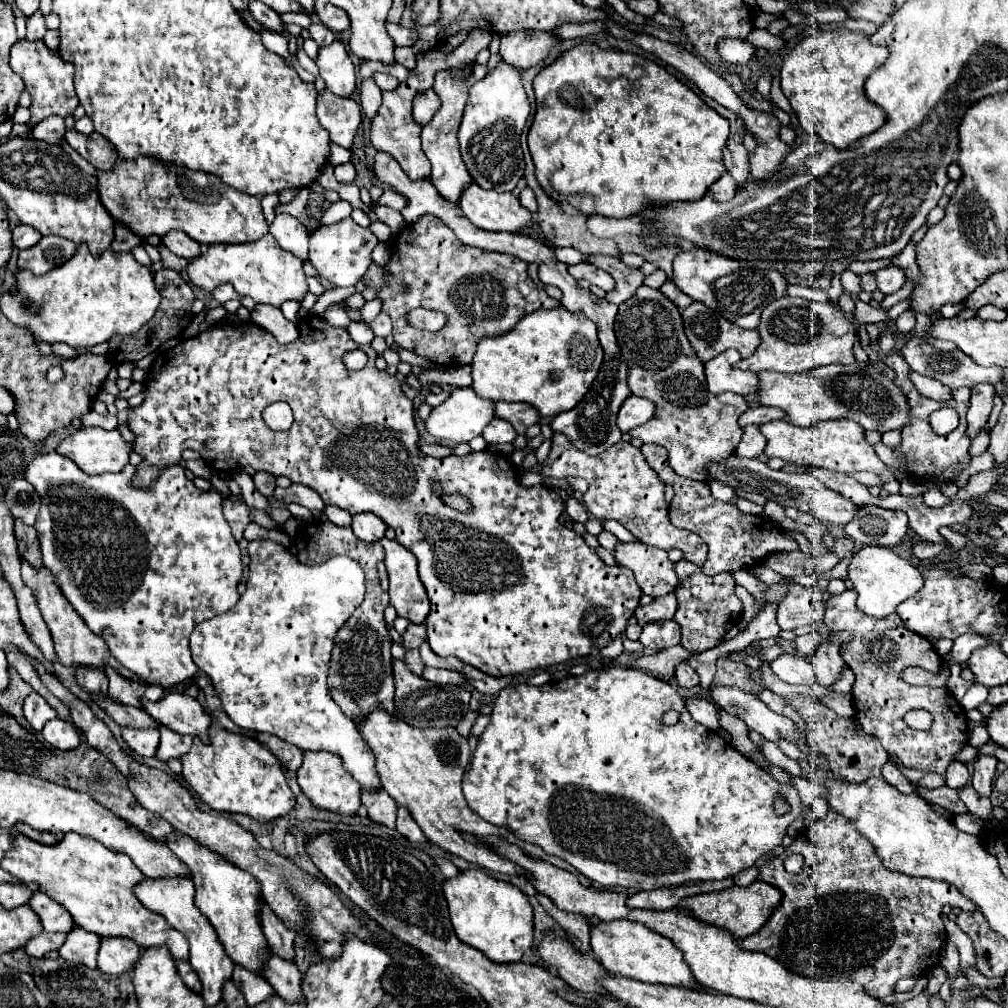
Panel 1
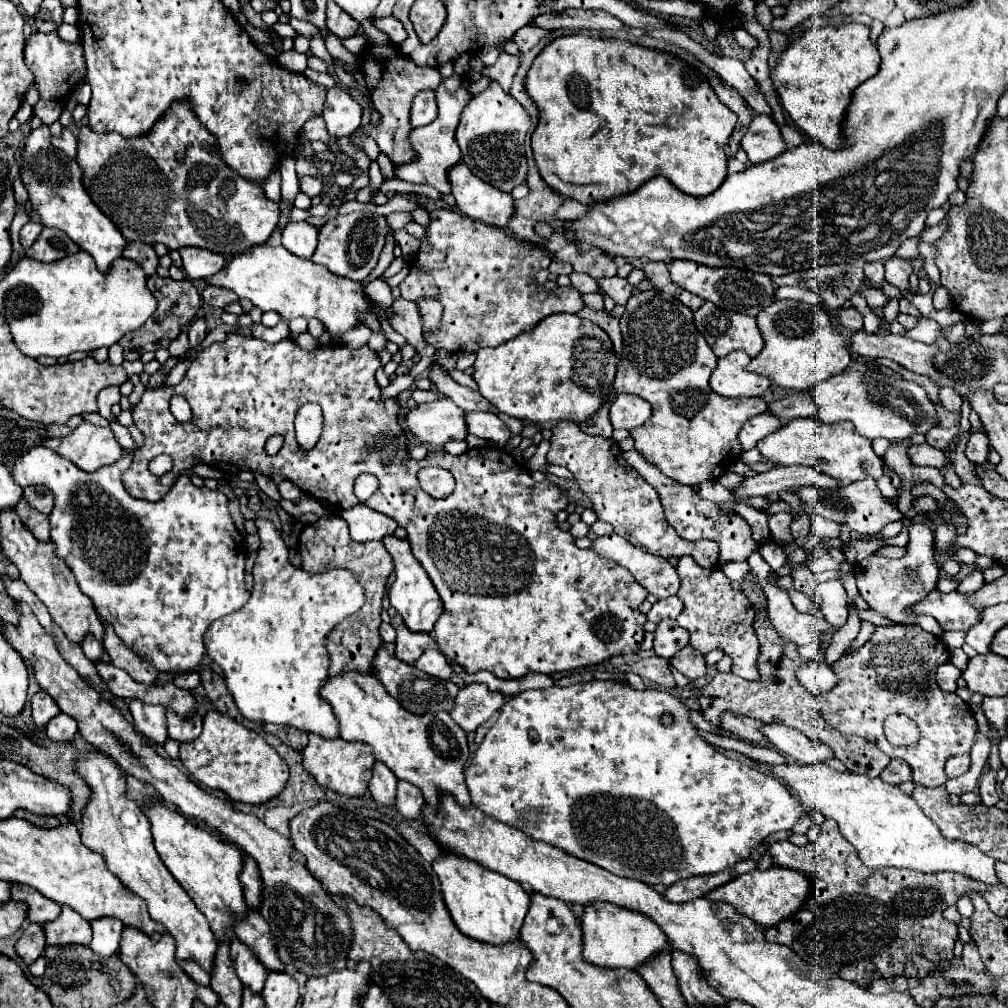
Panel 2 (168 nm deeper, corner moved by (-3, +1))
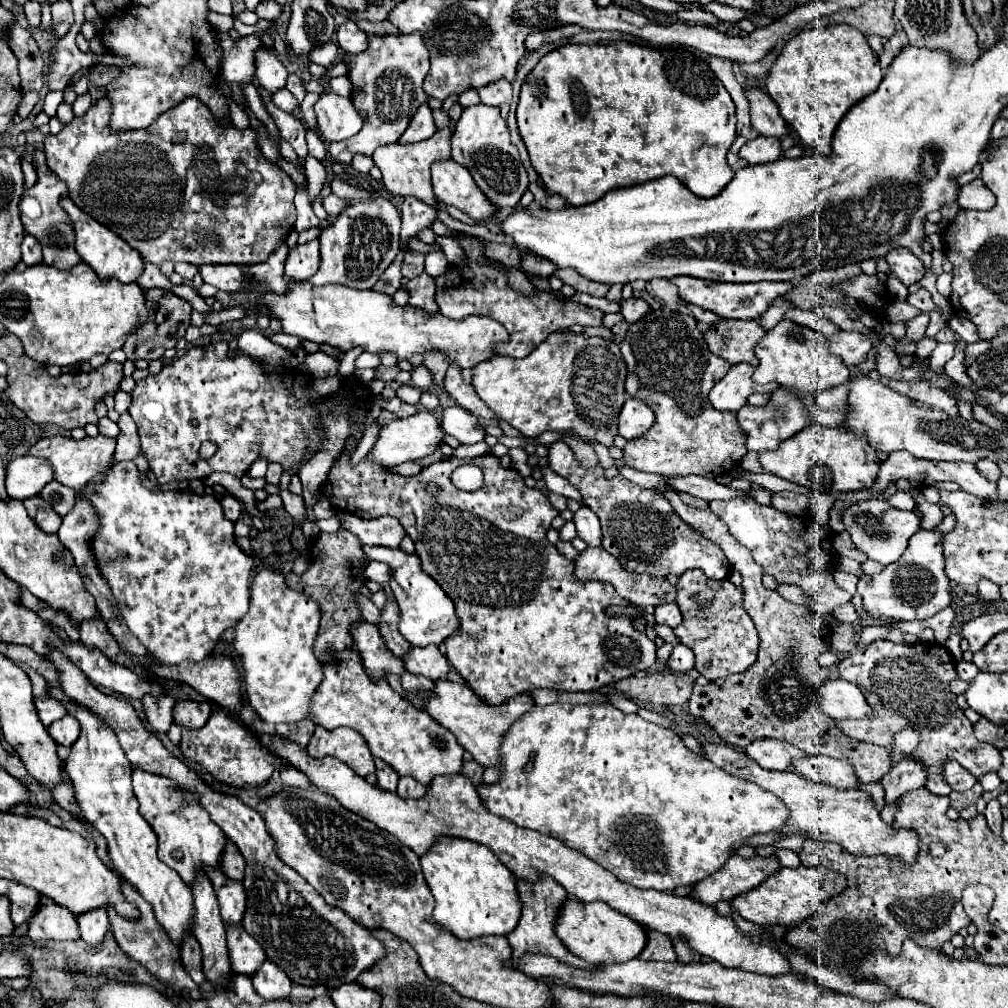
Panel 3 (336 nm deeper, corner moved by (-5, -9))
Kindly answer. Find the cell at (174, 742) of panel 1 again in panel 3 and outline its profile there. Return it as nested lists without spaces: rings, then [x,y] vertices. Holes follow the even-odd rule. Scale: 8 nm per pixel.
[[[177,701],[173,707],[173,721],[181,729],[201,729],[211,715],[209,703],[197,701]]]

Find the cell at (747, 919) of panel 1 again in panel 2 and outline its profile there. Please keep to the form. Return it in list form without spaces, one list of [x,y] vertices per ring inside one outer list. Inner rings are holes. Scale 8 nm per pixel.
[[[773,865],[765,871],[755,869],[743,877],[737,877],[735,881],[729,881],[721,889],[713,889],[711,893],[707,893],[707,899],[731,903],[737,907],[739,913],[747,915],[757,925],[773,927],[779,921],[795,915],[809,895],[811,895],[811,879],[805,873],[799,873],[797,869],[785,869]]]

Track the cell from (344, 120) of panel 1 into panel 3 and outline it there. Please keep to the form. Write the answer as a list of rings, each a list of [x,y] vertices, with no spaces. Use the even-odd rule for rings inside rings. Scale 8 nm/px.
[[[325,93],[315,103],[319,133],[325,141],[343,141],[357,135],[363,121],[351,103],[351,97],[341,97],[335,93]]]

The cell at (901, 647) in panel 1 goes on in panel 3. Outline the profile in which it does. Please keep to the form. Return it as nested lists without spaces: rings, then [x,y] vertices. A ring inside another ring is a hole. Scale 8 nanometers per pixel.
[[[840,622],[837,631],[831,635],[830,643],[832,648],[840,650],[848,650],[849,659],[839,661],[837,669],[839,669],[839,677],[845,681],[855,683],[865,699],[867,705],[871,707],[873,715],[869,719],[835,719],[835,727],[845,733],[851,739],[857,739],[861,743],[873,743],[873,745],[889,745],[893,733],[897,733],[899,729],[905,727],[913,727],[917,729],[925,743],[919,743],[917,751],[911,753],[911,759],[919,761],[925,765],[927,769],[927,781],[925,787],[933,793],[933,795],[949,795],[952,789],[945,783],[943,779],[943,765],[949,759],[959,761],[961,767],[965,767],[967,771],[971,771],[977,779],[989,771],[997,771],[1001,765],[1001,755],[999,749],[989,745],[989,743],[981,743],[977,741],[977,737],[973,735],[973,723],[963,715],[963,709],[959,709],[955,705],[955,695],[949,689],[949,681],[957,679],[955,673],[955,659],[951,657],[951,653],[943,647],[943,645],[935,645],[935,643],[915,643],[915,645],[899,645],[899,643],[891,643],[891,641],[875,641],[867,647],[860,648],[858,643],[853,640],[854,629],[850,623]]]

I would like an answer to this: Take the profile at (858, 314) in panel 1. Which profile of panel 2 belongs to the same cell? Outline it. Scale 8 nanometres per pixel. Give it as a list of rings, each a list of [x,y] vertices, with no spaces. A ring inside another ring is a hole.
[[[851,307],[851,309],[839,309],[839,311],[829,311],[829,315],[831,315],[831,319],[837,325],[841,325],[841,327],[845,327],[849,331],[863,329],[863,319],[861,319],[861,315],[859,315],[859,311],[855,307]]]

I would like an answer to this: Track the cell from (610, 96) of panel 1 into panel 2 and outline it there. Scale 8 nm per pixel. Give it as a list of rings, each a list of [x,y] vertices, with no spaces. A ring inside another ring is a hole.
[[[567,35],[567,37],[557,37],[555,41],[551,41],[531,63],[531,69],[525,75],[525,91],[527,95],[535,101],[537,109],[539,109],[539,123],[533,131],[531,137],[531,147],[533,147],[533,155],[535,155],[535,163],[537,169],[541,173],[541,177],[545,179],[545,183],[551,187],[551,173],[555,173],[559,179],[563,179],[565,183],[577,185],[577,187],[587,187],[587,197],[583,197],[581,189],[577,189],[575,197],[583,203],[597,203],[597,201],[607,201],[615,195],[625,195],[631,193],[635,189],[639,189],[639,185],[643,185],[645,181],[653,179],[655,175],[665,175],[679,191],[693,195],[693,197],[705,197],[709,193],[713,193],[727,177],[727,157],[725,157],[725,145],[733,133],[733,127],[737,123],[737,117],[731,109],[727,109],[719,97],[715,95],[715,91],[709,87],[709,81],[705,77],[701,77],[695,69],[687,67],[681,63],[681,59],[677,59],[671,53],[665,51],[655,51],[655,49],[647,49],[641,45],[633,45],[625,39],[593,39],[589,35]]]

